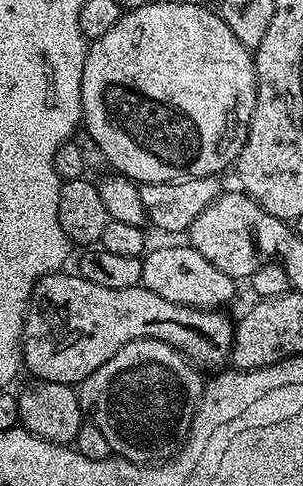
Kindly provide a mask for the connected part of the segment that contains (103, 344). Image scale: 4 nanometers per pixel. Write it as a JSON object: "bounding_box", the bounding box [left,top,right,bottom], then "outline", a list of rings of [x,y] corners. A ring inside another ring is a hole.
{"bounding_box":[23,270,229,386],"outline":[[[67,270],[50,272],[35,284],[31,291],[31,301],[23,321],[23,363],[32,377],[78,386],[83,383],[93,370],[105,366],[117,350],[124,348],[134,340],[160,340],[172,344],[183,353],[192,364],[204,366],[211,364],[219,355],[224,355],[229,344],[229,324],[224,313],[210,308],[190,308],[184,304],[165,302],[158,294],[153,294],[145,287],[109,290],[109,286],[97,286],[78,274],[70,276]]]}

